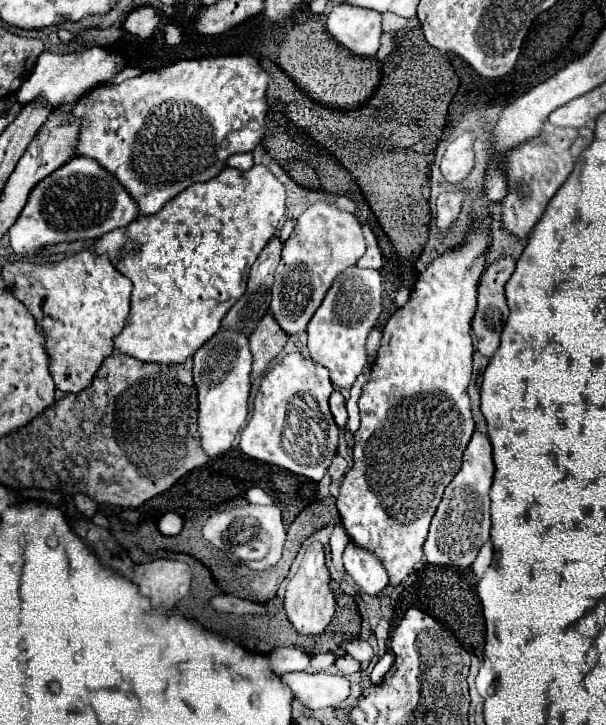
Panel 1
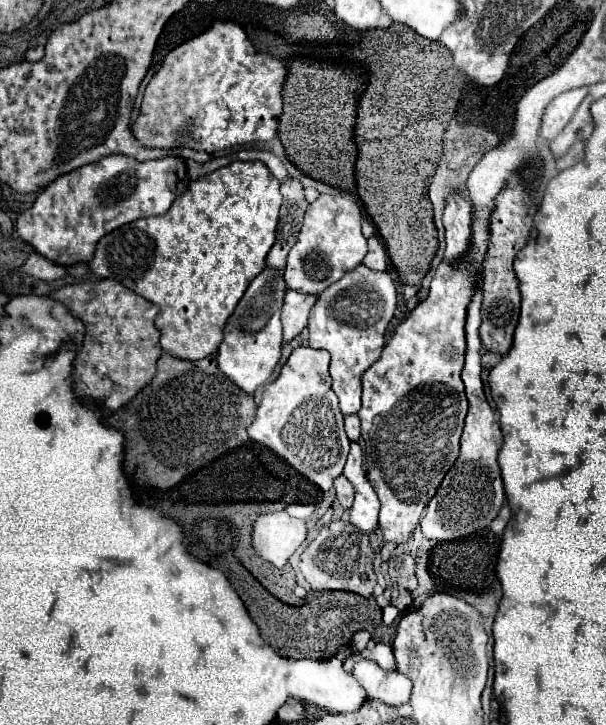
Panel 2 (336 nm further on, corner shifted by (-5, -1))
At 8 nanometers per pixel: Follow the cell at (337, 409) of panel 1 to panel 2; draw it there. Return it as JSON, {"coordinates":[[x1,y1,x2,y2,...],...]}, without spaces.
{"coordinates":[[353,414,345,416,345,432,347,432,349,440,359,440,361,428,359,428,359,418,357,416,353,416]]}

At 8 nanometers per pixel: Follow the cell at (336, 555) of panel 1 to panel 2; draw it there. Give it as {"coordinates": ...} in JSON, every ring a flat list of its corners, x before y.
{"coordinates":[[309,346,295,348,281,368,279,378,273,384,267,384,257,416,247,432,253,442,273,450,313,484,331,488,333,478,343,472,349,440,343,428,339,400,331,390,329,352,313,350]]}

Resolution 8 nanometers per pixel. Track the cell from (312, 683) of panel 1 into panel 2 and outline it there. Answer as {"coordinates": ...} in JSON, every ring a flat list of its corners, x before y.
{"coordinates":[[365,658,355,662,351,674,365,690,367,698,373,698,391,706,409,702,411,684,409,684,409,678,405,678,403,674,385,672,373,660,365,660]]}

